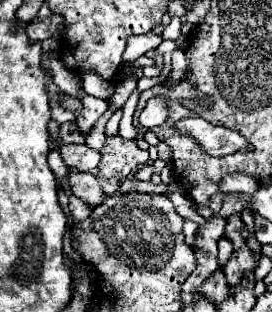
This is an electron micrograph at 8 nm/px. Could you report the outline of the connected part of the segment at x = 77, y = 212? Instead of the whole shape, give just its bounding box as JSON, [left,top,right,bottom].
[69,195,91,239]

